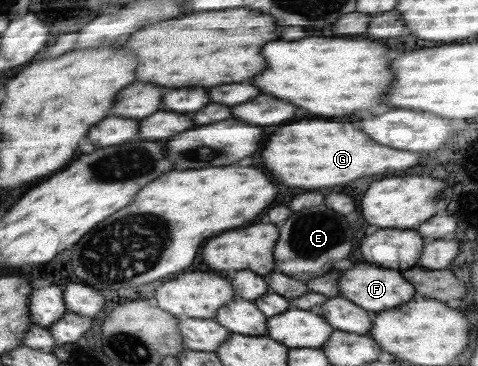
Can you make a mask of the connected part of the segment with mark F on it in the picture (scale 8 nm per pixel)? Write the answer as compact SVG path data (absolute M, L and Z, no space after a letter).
M367 262L355 263L351 269L343 270L341 276L337 278L337 285L341 296L359 303L359 307L373 313L396 308L417 296L415 287L402 275L402 272Z

